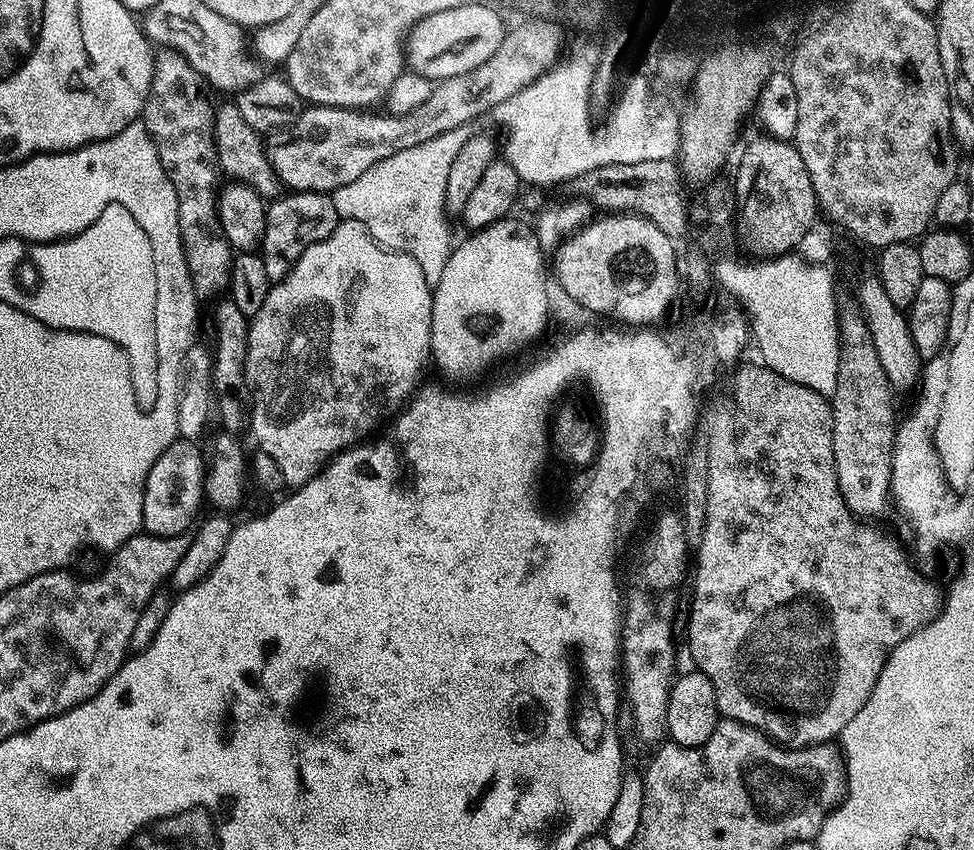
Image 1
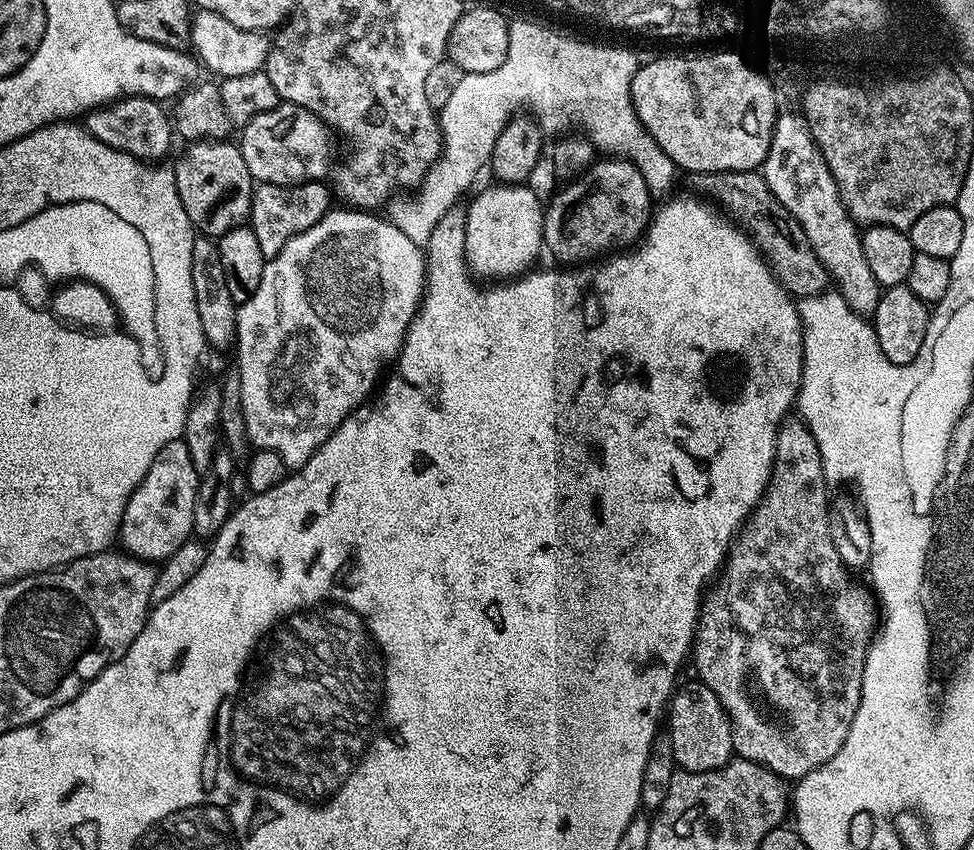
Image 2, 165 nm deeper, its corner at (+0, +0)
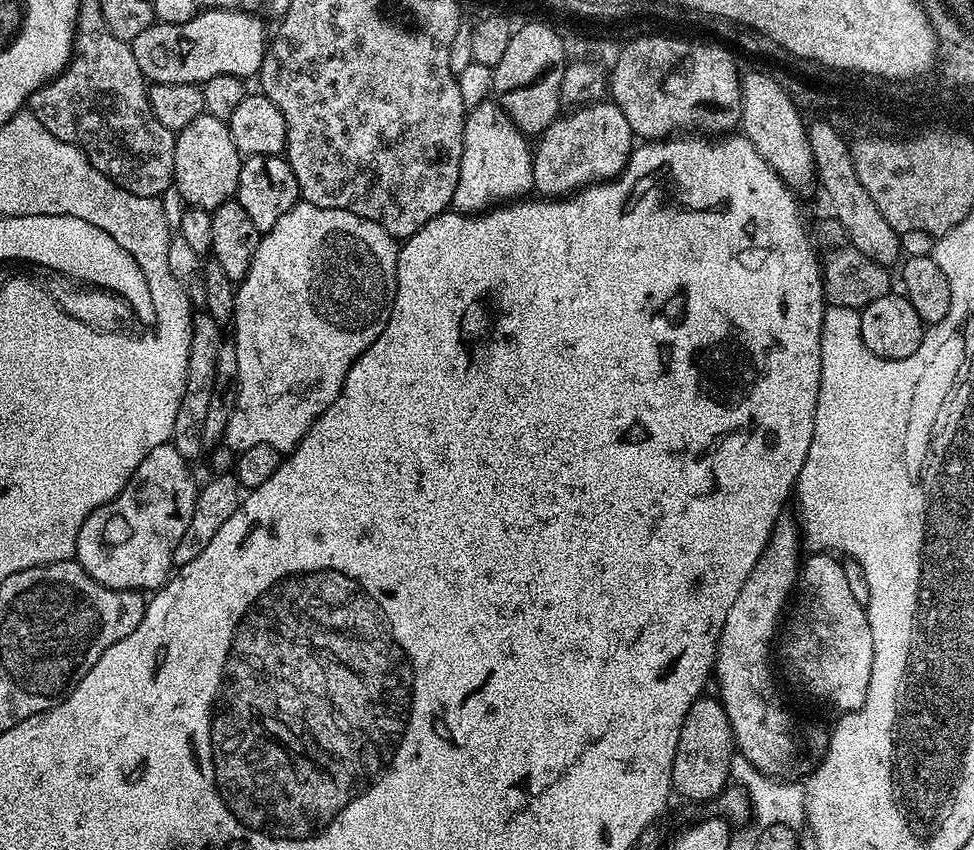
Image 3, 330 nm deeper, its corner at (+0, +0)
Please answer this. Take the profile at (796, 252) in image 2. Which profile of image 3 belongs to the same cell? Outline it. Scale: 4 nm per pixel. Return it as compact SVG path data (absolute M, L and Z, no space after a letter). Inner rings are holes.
M828 218L817 226L816 232L814 228L814 244L818 249L818 255L822 261L822 271L824 273L824 299L831 306L846 306L847 308L861 309L870 302L874 302L874 298L882 298L889 295L892 280L888 277L889 269L878 262L871 261L866 257L854 242L848 236L847 231L835 218Z

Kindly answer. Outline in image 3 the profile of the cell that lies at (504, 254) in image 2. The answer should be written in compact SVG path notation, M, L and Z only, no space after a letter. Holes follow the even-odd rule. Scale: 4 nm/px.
M489 98L475 105L464 121L462 166L451 207L465 214L479 214L527 197L533 191L532 153L529 137L509 118L501 104Z

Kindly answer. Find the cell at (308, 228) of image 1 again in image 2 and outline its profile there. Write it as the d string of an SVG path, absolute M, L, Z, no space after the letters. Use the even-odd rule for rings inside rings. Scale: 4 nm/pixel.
M319 180L306 181L298 185L272 185L257 183L252 193L252 215L250 226L265 258L271 258L302 230L310 230L333 207L334 196L327 183Z

